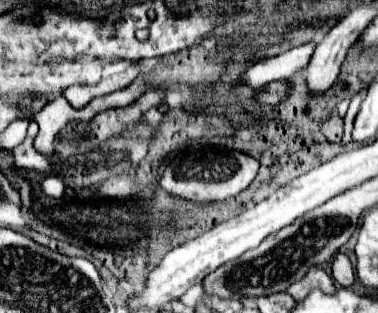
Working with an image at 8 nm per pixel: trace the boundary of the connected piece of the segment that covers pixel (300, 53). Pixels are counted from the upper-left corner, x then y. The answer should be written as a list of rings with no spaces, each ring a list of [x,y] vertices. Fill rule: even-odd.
[[[308,41],[304,45],[292,47],[286,53],[280,53],[276,57],[268,57],[258,61],[254,67],[250,67],[242,77],[240,77],[240,85],[246,85],[250,89],[262,87],[274,79],[286,79],[292,77],[296,71],[302,71],[308,67],[310,57],[314,53],[314,43]]]

